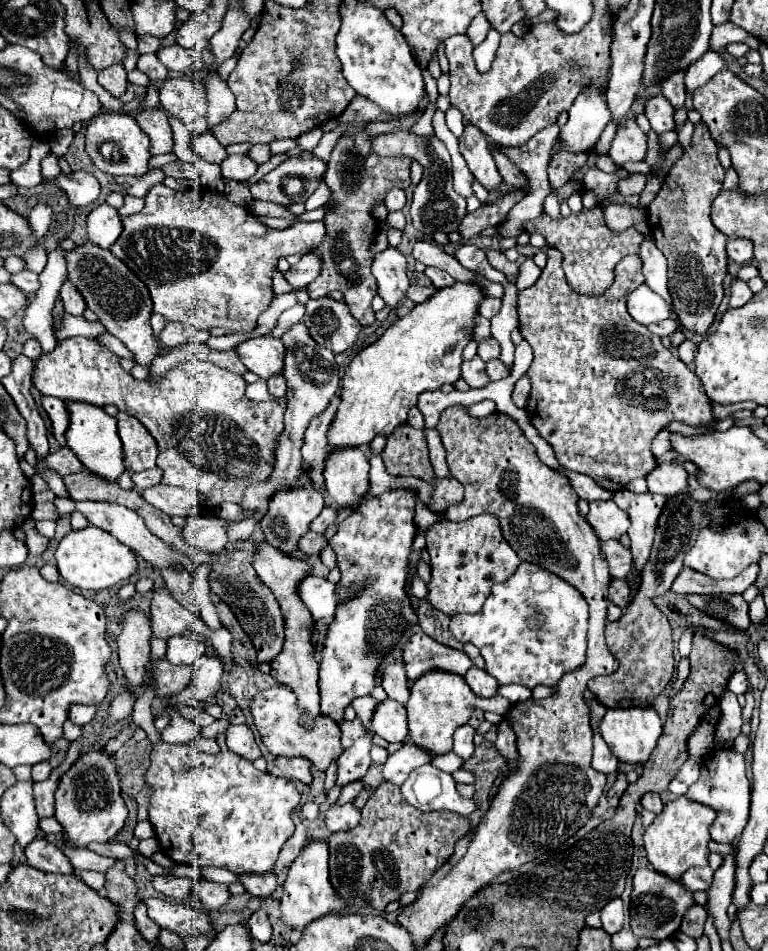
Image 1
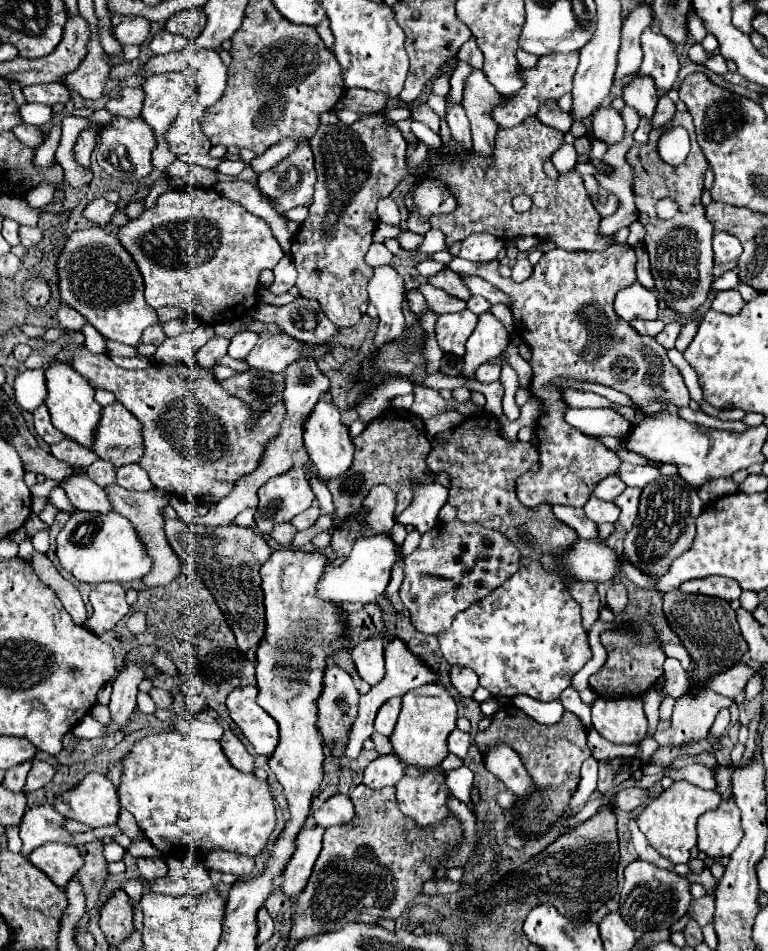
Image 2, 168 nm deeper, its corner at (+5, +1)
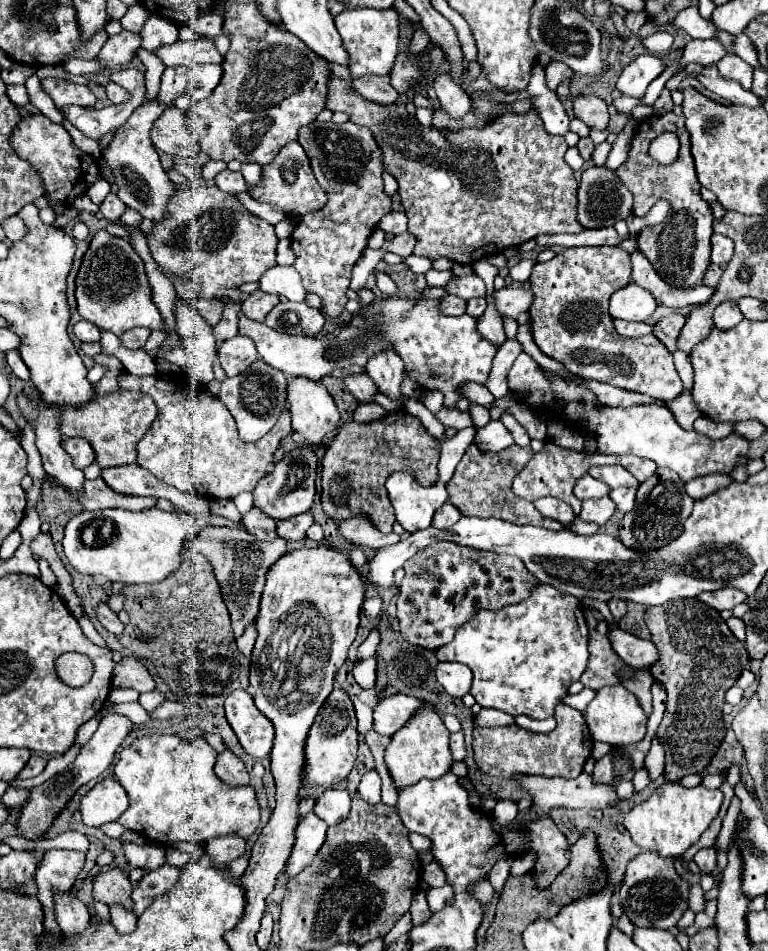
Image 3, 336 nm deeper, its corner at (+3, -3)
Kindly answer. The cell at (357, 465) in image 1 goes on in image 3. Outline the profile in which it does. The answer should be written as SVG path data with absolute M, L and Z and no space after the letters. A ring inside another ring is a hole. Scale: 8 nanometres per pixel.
M296 376L288 380L288 388L286 388L286 404L284 408L290 412L292 416L292 430L300 432L308 444L312 444L314 448L318 446L318 442L328 440L334 436L338 422L340 422L340 412L332 400L332 396L328 394L328 390L314 380L308 380L304 376Z

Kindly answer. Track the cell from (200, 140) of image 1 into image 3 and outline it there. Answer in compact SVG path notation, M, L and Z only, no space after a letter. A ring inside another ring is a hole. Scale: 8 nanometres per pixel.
M166 108L164 114L152 126L152 142L156 148L170 156L190 158L200 152L198 138L186 126L186 114L178 108Z

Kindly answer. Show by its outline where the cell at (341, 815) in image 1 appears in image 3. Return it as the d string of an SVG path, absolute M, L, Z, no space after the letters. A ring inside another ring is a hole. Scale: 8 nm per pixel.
M326 788L314 806L316 816L326 820L326 824L334 826L348 818L350 812L350 794L344 788Z

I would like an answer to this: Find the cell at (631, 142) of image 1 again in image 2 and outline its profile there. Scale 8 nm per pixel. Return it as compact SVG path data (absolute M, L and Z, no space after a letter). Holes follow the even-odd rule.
M598 108L598 112L592 114L592 132L598 140L610 144L616 144L624 138L624 120L618 110L614 108Z

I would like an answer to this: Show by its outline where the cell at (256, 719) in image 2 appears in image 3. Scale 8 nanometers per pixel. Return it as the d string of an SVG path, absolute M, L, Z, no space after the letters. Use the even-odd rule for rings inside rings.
M242 688L234 690L224 700L224 714L226 714L230 728L238 736L238 742L250 756L258 760L270 756L270 748L274 740L274 726L268 724L268 720L264 720L260 712L256 712L250 692Z

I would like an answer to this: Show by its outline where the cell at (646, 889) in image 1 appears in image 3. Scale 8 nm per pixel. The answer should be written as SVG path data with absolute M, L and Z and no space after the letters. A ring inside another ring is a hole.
M642 852L628 862L626 876L620 886L620 902L634 926L654 926L672 930L684 910L688 910L690 884L678 878L674 860L656 856L656 852Z

